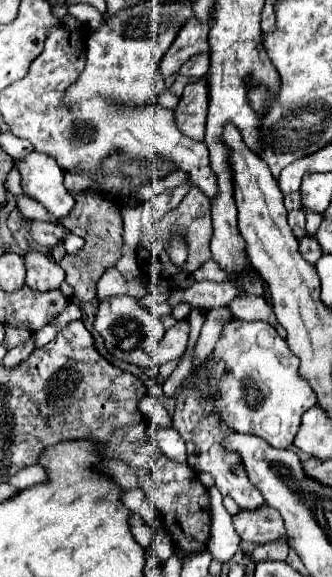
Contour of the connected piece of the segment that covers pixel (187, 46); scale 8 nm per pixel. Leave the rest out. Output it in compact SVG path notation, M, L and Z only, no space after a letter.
M191 18L183 26L183 30L179 30L175 42L159 62L159 74L163 76L163 80L177 74L181 64L185 64L191 56L209 50L209 42L207 42L209 26L211 26L211 20L201 24L197 18Z

